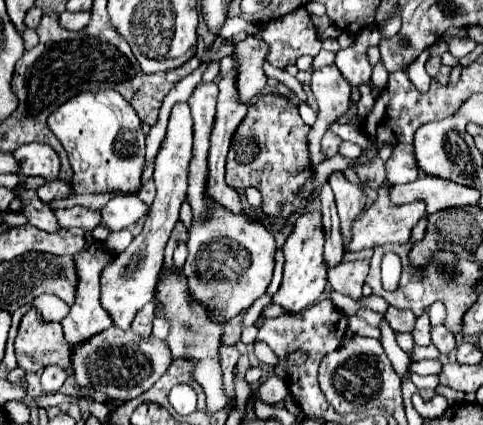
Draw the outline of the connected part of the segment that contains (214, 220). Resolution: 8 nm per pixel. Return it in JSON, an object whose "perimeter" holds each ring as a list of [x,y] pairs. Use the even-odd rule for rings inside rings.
{"perimeter":[[[200,82],[188,100],[194,118],[194,158],[190,162],[188,180],[188,204],[194,212],[194,224],[188,234],[188,260],[184,264],[184,272],[190,282],[190,292],[194,292],[194,300],[202,300],[202,304],[210,308],[214,322],[226,324],[266,292],[272,280],[276,244],[272,232],[262,228],[262,224],[250,222],[244,214],[234,216],[216,204],[208,204],[208,196],[202,196],[206,190],[206,150],[214,126],[218,93],[218,83]],[[222,264],[236,274],[236,280],[216,280],[216,268]]]}

